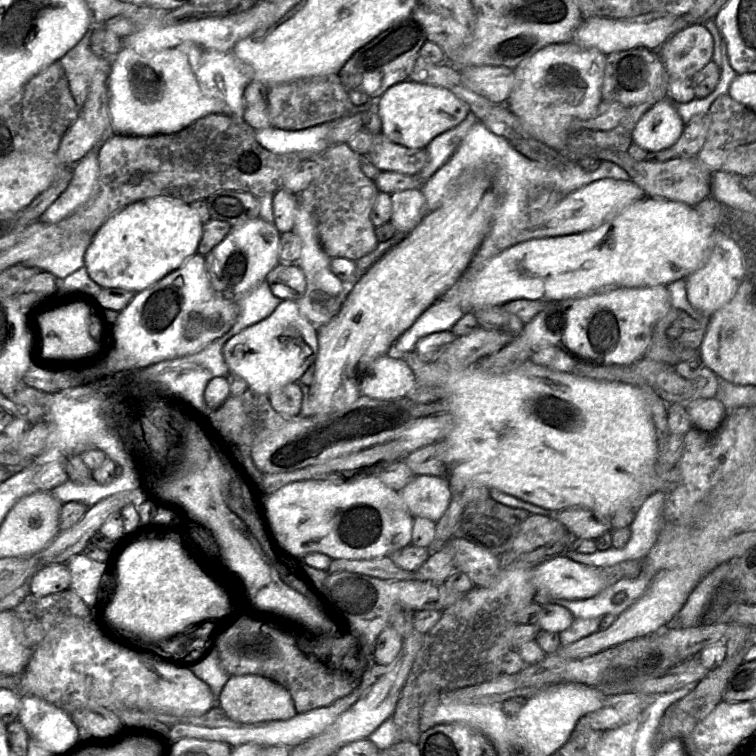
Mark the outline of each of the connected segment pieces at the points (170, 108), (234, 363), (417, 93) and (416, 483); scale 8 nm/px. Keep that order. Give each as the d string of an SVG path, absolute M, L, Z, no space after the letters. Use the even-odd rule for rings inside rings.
M122 39L122 48L112 60L107 89L112 130L120 135L175 133L210 113L229 115L224 100L203 94L189 64L188 55L179 49L137 54L125 46Z
M283 300L264 320L230 338L223 356L230 371L244 378L256 393L268 396L289 383L298 382L318 354L318 329L304 318L294 300Z
M409 80L391 87L376 103L377 112L382 120L382 134L396 144L413 149L426 148L433 138L455 128L472 113L469 105L449 90Z
M414 477L400 492L408 511L414 517L437 522L447 510L452 492L444 477Z

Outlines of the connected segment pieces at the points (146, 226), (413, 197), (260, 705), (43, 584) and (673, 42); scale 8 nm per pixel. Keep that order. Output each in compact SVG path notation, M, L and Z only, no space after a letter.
M149 198L128 205L112 215L95 233L84 255L89 277L102 289L122 288L141 292L197 254L202 237L202 223L190 205L168 198Z
M420 188L398 191L390 194L392 216L390 223L398 234L408 235L422 221L426 214L425 197Z
M258 675L231 676L219 695L218 705L231 720L239 723L288 720L297 714L289 691L282 685Z
M66 563L48 564L40 567L30 578L28 593L45 596L70 588L71 574Z
M703 24L670 36L657 51L670 80L692 78L712 61L714 40Z

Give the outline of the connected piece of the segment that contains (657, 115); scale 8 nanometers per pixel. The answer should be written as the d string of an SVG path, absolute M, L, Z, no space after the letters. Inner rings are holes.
M665 98L653 105L638 121L633 144L647 152L671 148L683 133L685 123L672 102Z

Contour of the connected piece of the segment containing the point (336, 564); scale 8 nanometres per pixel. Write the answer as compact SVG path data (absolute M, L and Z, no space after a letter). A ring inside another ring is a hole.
M388 556L370 560L332 559L326 571L329 574L339 571L358 572L384 580L416 580L414 571L403 570Z

